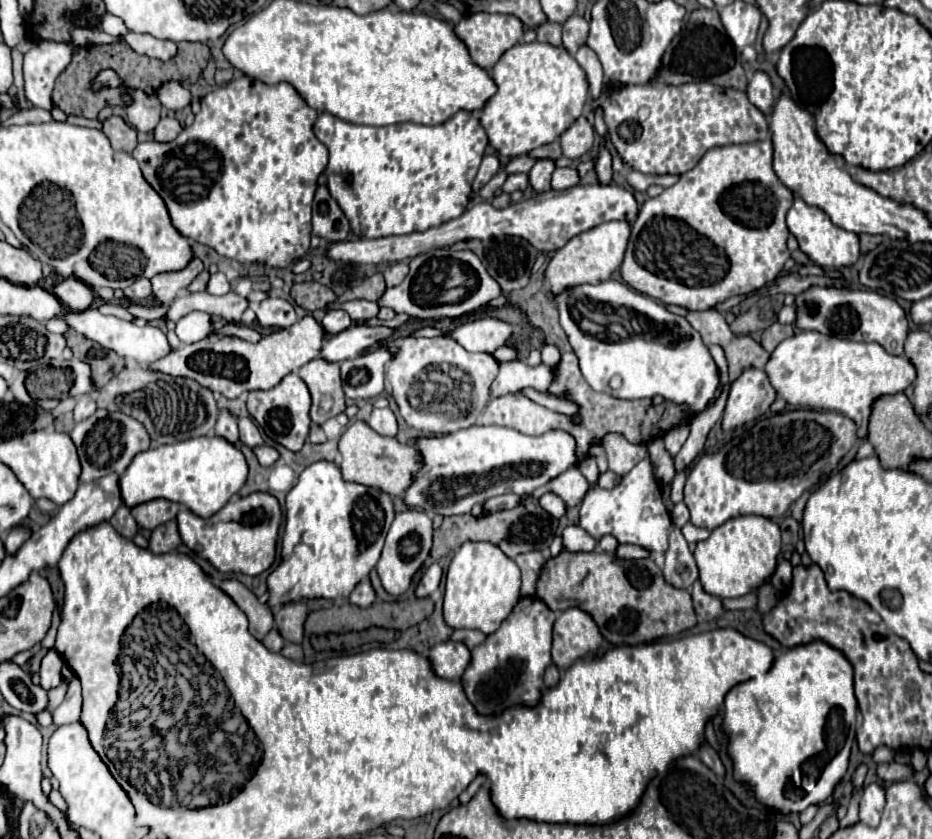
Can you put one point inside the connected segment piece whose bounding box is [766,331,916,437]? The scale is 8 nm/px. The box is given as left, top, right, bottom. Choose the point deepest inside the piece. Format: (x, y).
(811, 371)

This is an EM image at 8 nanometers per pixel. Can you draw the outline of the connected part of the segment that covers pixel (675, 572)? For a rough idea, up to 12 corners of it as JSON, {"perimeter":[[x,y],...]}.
{"perimeter":[[672,525],[664,579],[690,589],[698,579],[694,555]]}

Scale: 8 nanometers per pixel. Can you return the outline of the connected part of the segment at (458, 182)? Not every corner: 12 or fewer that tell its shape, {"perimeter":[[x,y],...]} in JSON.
{"perimeter":[[478,111],[370,127],[318,115],[328,191],[360,237],[464,213]]}

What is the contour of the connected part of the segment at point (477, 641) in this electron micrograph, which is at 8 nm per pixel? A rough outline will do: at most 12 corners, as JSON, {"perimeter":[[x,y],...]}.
{"perimeter":[[458,629],[454,641],[466,643],[470,649],[482,645],[486,635],[476,629]]}

